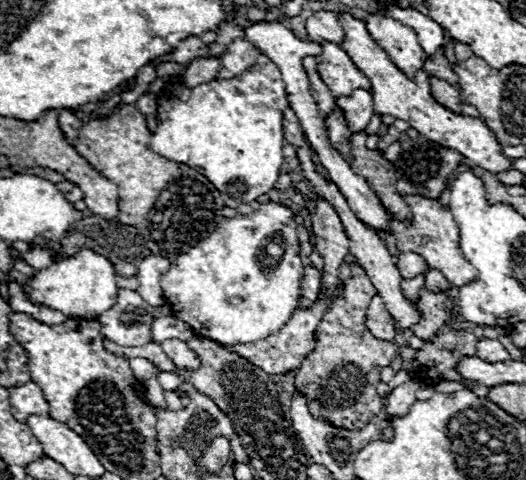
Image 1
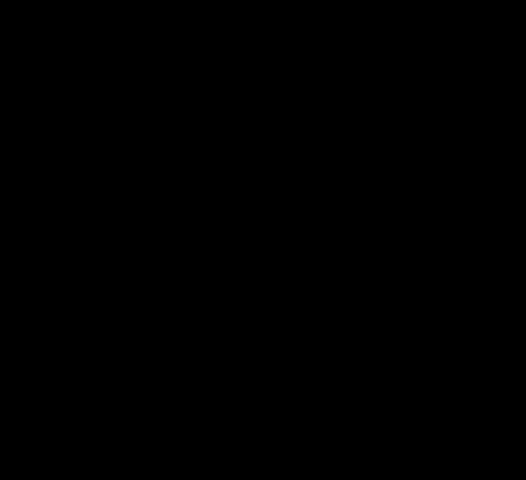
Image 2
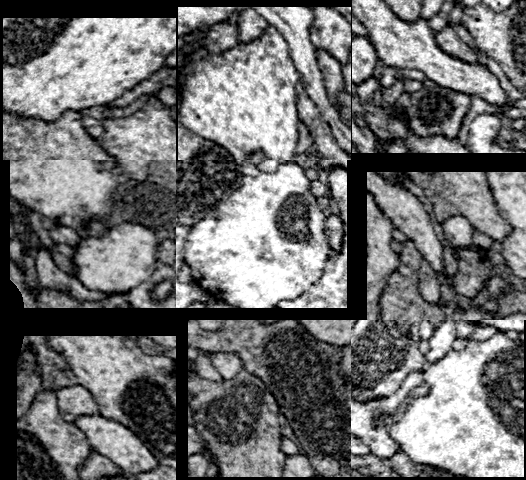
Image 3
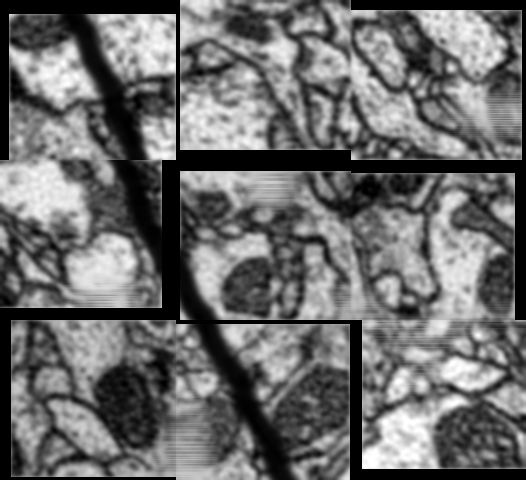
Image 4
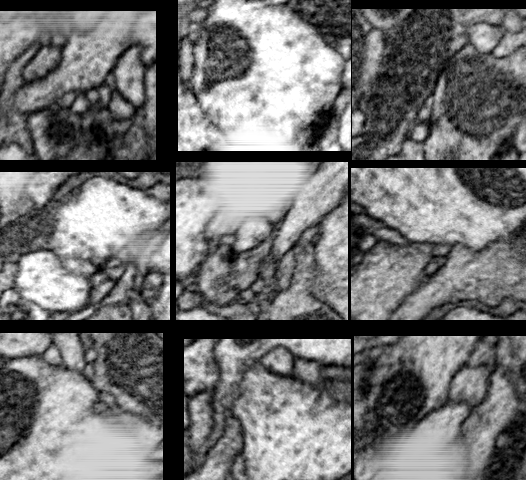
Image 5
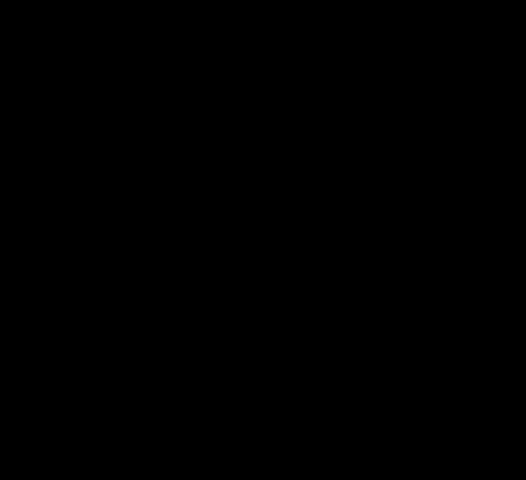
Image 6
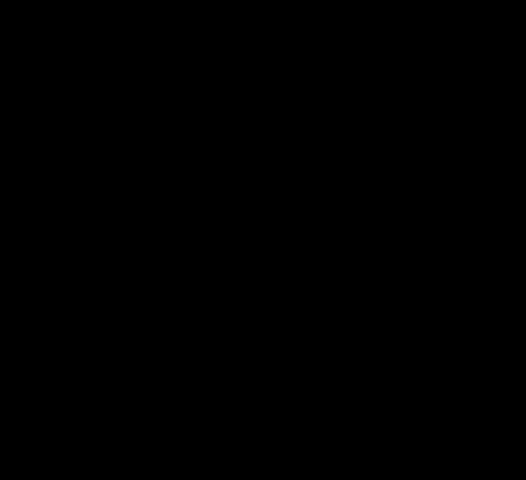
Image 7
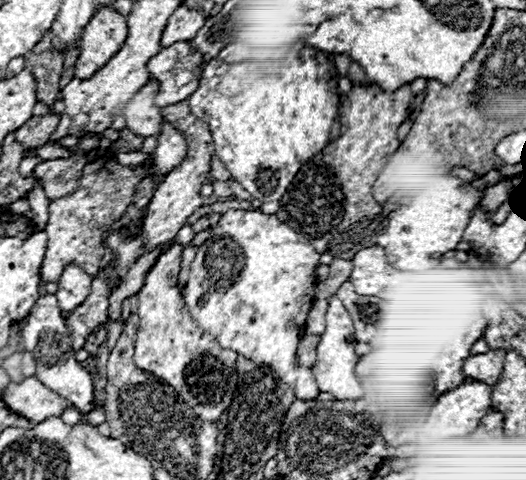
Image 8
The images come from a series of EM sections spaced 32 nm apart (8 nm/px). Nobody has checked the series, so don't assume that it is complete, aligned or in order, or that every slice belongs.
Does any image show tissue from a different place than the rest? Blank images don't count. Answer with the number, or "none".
none

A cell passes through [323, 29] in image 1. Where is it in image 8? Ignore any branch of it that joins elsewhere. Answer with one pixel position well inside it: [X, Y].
[183, 25]

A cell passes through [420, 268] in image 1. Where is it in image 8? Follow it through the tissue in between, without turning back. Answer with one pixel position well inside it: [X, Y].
[73, 286]

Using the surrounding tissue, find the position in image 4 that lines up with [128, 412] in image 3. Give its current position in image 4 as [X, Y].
[104, 400]

